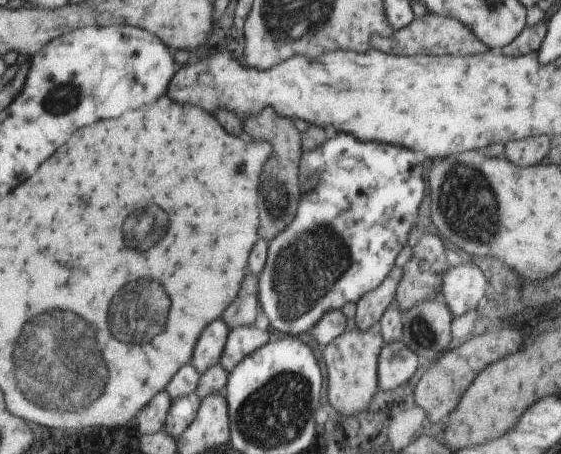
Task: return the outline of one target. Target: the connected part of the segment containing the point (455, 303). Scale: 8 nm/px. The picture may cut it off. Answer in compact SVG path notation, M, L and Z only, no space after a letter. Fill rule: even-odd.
M475 263L450 266L441 277L441 296L452 316L477 309L487 292L487 276Z

